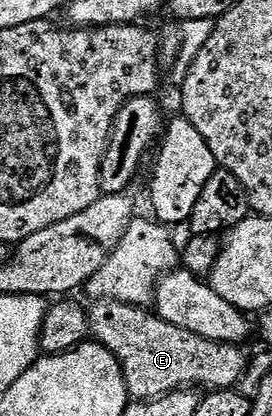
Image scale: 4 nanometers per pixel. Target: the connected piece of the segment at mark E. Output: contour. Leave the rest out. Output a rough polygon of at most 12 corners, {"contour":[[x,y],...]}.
{"contour":[[140,306],[88,310],[131,399],[237,387],[241,345],[204,340]]}

